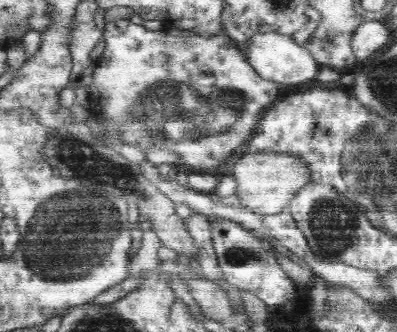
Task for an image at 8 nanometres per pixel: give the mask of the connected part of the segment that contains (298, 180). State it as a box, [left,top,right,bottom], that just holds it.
[232,152,311,214]

